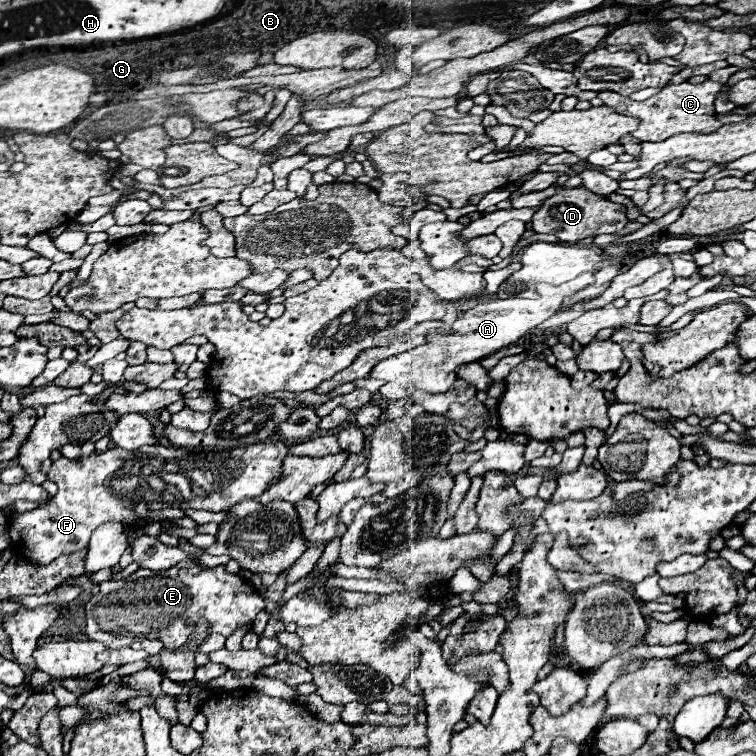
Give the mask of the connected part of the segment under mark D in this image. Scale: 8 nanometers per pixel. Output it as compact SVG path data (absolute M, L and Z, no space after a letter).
M585 186L571 188L571 190L559 188L555 196L547 198L537 208L531 220L531 228L533 232L539 232L539 234L555 234L563 244L577 244L579 240L589 238L589 236L613 234L613 232L623 230L629 220L623 212L619 212L619 208L621 208L619 204L611 202L609 198L593 194Z

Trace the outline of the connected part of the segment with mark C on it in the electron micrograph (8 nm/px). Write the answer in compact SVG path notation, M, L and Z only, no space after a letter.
M707 80L703 84L683 82L683 84L665 86L659 94L655 94L643 102L635 102L631 98L617 94L617 92L599 92L599 98L603 100L605 106L613 108L615 112L625 114L625 116L633 116L639 120L639 128L631 134L633 138L645 140L645 142L661 142L661 140L667 140L675 134L683 134L689 130L695 130L697 134L711 134L711 132L719 130L721 122L715 116L713 100L721 88L723 88L723 84Z

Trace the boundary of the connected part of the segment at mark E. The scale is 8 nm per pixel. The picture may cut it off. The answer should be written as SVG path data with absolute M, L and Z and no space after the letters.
M185 558L177 566L173 566L169 570L163 570L163 572L139 568L137 572L133 572L127 578L101 582L99 590L103 590L103 592L91 596L91 600L87 602L87 628L85 628L85 634L87 634L89 640L105 642L107 648L131 646L137 638L139 640L157 638L165 644L165 648L173 650L173 648L179 648L185 642L189 642L189 638L193 636L193 632L197 628L199 618L207 620L209 632L219 632L227 638L235 630L239 630L243 626L251 626L255 622L257 614L265 608L265 602L263 602L261 594L255 590L253 584L249 584L249 592L247 592L247 584L239 574L229 574L225 570L225 566L201 568L197 558Z

